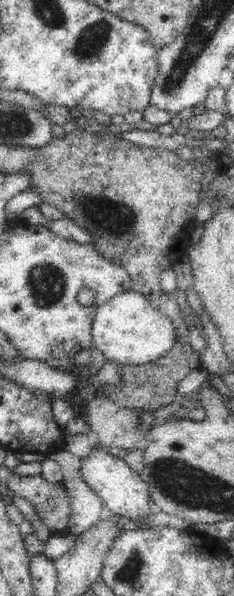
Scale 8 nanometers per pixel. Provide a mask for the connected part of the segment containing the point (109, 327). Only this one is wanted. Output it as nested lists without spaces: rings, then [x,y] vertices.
[[[129,290],[115,295],[97,309],[91,323],[92,349],[101,352],[106,362],[123,368],[139,367],[169,353],[177,341],[176,330],[171,319],[161,314],[156,304],[149,302],[141,293]]]

